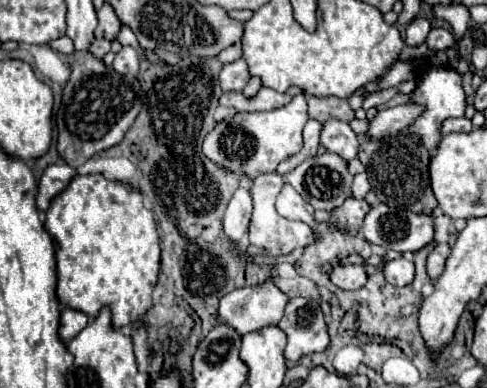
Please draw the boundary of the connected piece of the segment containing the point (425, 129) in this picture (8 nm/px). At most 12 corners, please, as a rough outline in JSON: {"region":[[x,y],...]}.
{"region":[[419,67],[413,101],[425,111],[409,127],[431,153],[441,125],[465,115],[461,75]]}

